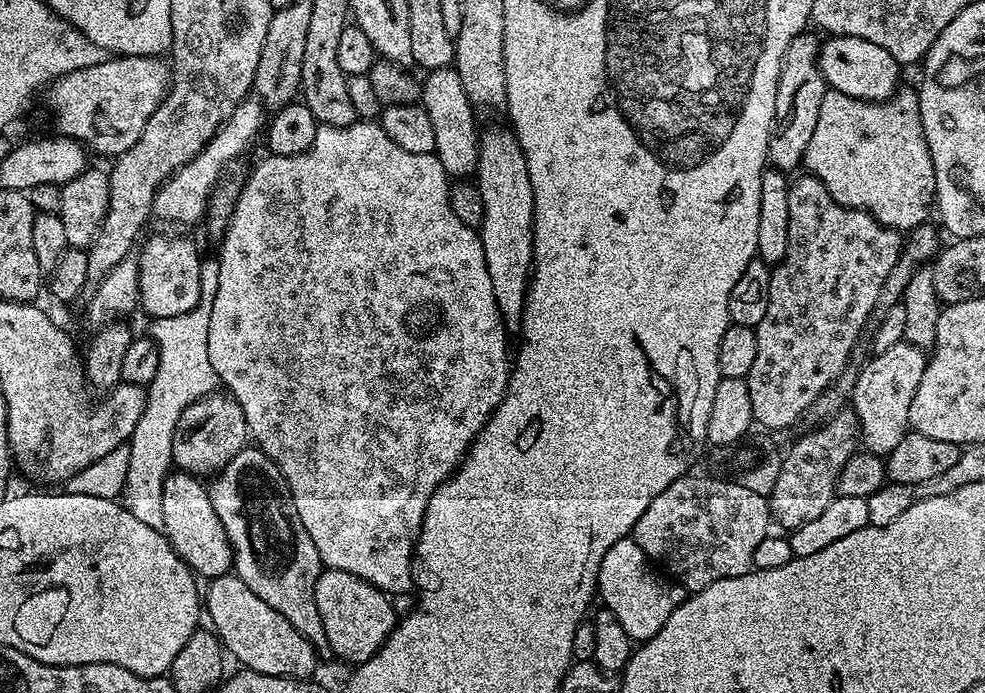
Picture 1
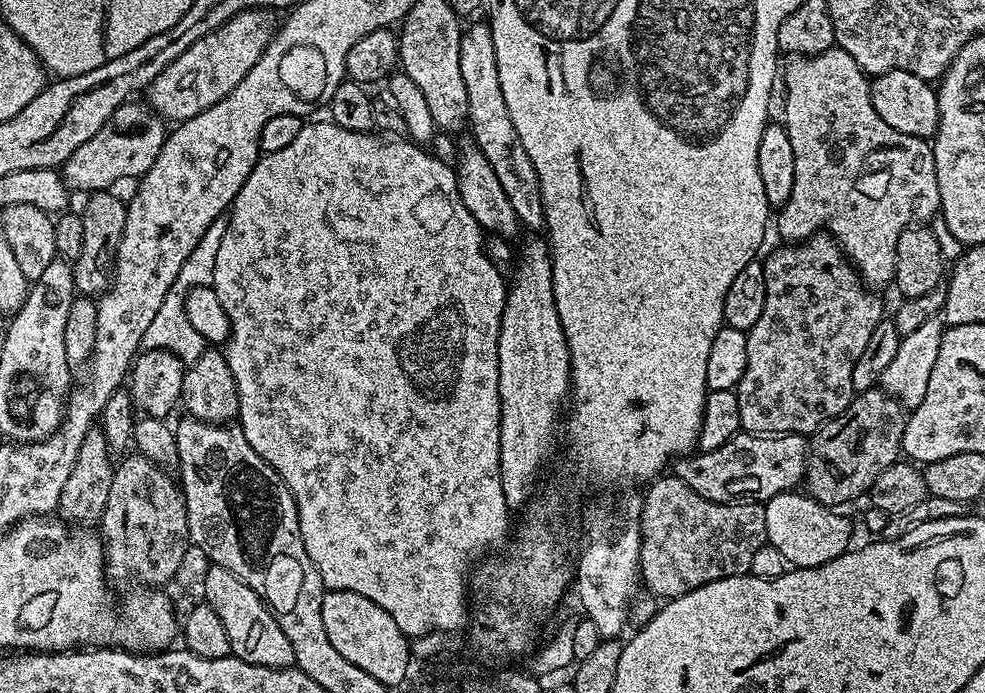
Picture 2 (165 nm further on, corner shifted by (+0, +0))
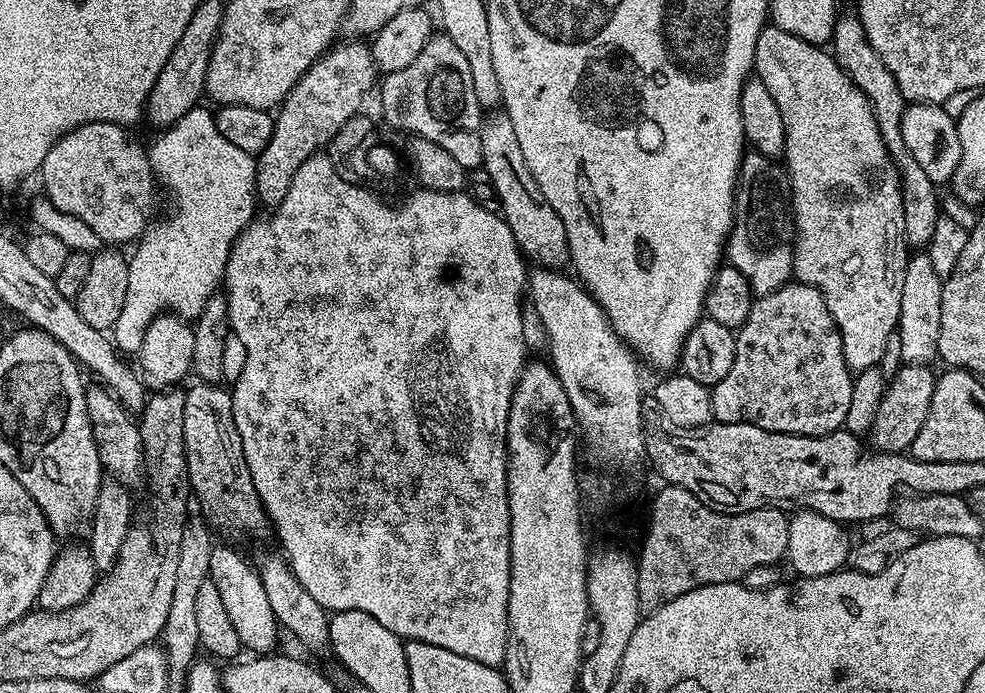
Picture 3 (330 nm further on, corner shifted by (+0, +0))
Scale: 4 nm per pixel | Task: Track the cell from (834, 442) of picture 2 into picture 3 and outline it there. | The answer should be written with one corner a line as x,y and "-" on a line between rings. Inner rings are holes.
904,364
887,381
870,433
871,447
875,451
907,453
911,449
914,438
918,438
918,430
922,430
922,422
926,422
926,414
930,414
937,378
937,373
932,370
926,364

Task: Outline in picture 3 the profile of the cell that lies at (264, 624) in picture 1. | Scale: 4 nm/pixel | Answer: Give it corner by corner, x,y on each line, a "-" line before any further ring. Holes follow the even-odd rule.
213,547
210,554
210,570
208,578
218,586
218,595
226,605
226,614
230,614
230,622
234,622
234,630
238,630
238,638
245,649
252,654
268,654
276,644
278,623
274,612
266,598
265,587
257,569
247,564
232,548

